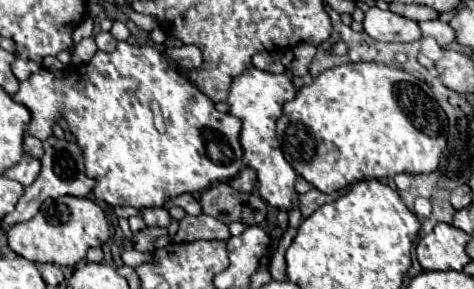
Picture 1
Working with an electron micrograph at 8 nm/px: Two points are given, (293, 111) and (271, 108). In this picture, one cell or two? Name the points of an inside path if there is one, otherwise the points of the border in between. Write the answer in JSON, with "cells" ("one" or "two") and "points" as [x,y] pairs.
{"cells":"two","points":[[297,91],[295,98],[283,105],[282,115],[277,123],[276,134],[285,159],[291,164],[291,167],[293,167],[298,175]]}

